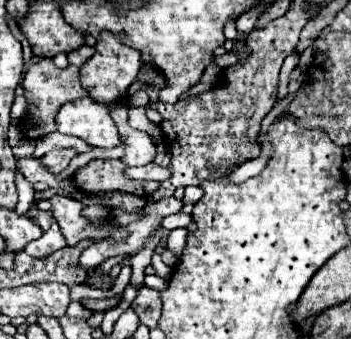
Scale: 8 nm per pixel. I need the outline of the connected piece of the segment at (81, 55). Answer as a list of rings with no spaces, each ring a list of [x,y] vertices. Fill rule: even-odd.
[[[79,46],[77,50],[73,50],[73,52],[69,52],[67,54],[67,58],[69,58],[69,64],[73,64],[73,66],[77,66],[77,68],[81,68],[91,56],[95,54],[95,48],[91,48],[91,46]]]

